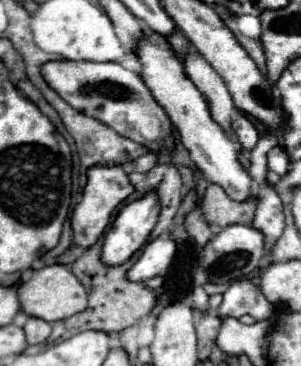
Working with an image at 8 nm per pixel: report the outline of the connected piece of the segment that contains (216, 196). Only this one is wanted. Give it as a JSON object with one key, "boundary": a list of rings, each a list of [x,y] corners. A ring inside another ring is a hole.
{"boundary":[[[209,185],[201,197],[199,209],[201,209],[201,217],[209,225],[227,227],[233,223],[249,225],[253,221],[253,215],[255,215],[255,205],[257,205],[255,197],[239,203],[239,201],[229,199],[221,187]]]}

